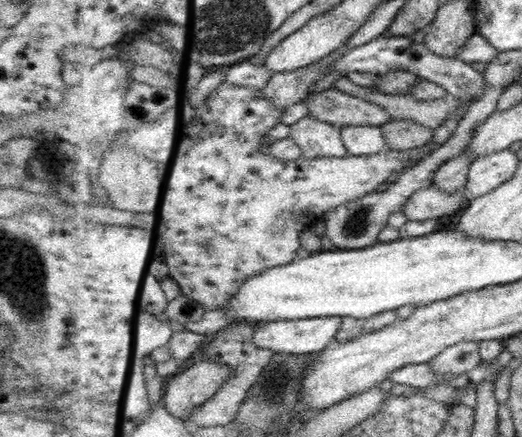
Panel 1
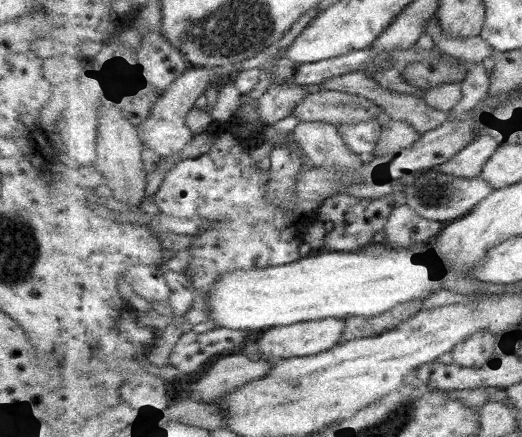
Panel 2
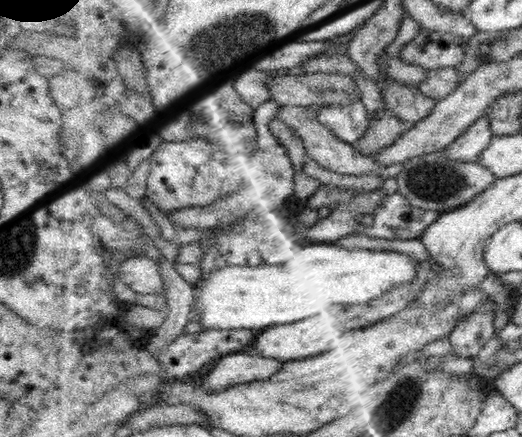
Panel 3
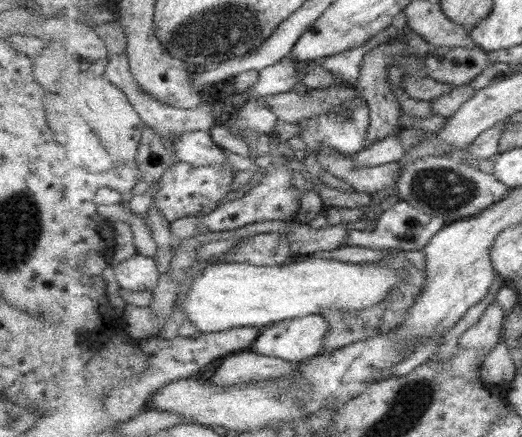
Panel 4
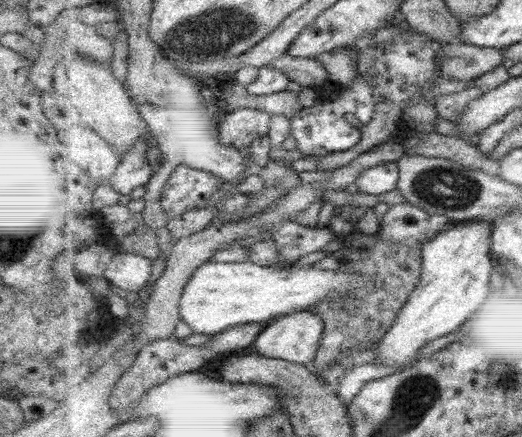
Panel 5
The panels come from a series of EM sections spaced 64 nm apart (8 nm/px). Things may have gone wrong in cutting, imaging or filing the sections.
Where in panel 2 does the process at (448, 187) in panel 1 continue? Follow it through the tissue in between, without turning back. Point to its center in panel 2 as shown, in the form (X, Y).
(469, 163)

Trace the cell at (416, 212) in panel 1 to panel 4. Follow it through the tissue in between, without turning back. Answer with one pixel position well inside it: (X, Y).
(439, 186)

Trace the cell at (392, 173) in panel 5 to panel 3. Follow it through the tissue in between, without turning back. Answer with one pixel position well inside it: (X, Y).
(323, 147)

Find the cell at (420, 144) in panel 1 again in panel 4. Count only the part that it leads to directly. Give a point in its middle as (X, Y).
(390, 150)

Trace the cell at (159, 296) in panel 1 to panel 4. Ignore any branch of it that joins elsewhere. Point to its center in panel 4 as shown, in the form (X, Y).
(141, 274)

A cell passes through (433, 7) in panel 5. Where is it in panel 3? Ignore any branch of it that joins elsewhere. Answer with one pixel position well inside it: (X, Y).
(419, 5)

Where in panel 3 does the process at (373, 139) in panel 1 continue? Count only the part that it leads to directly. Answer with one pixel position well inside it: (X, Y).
(349, 124)

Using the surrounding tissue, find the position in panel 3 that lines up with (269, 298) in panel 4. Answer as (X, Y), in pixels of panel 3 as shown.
(269, 298)

